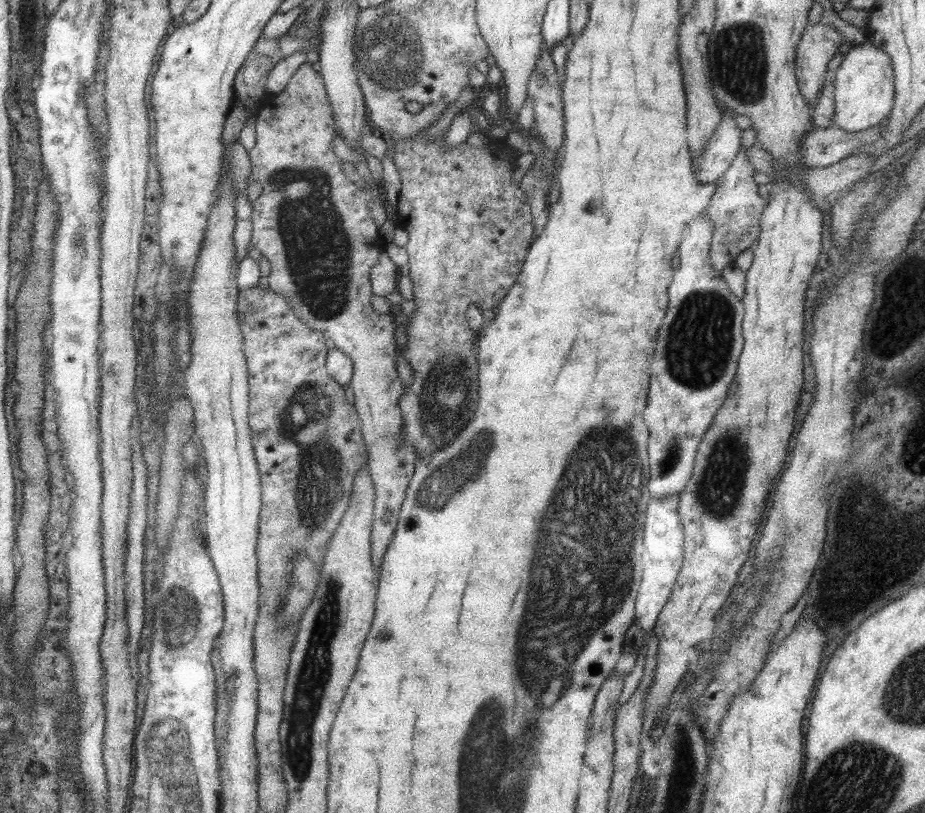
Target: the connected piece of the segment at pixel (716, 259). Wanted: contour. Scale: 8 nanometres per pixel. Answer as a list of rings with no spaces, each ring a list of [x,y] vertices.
[[[748,147],[740,148],[728,170],[716,181],[715,193],[711,196],[710,204],[704,210],[708,212],[708,218],[714,227],[709,257],[714,268],[720,273],[724,268],[735,263],[740,253],[748,248],[754,248],[762,233],[760,215],[768,203],[768,198],[758,193],[759,184],[754,180],[756,170],[746,156],[746,149]]]

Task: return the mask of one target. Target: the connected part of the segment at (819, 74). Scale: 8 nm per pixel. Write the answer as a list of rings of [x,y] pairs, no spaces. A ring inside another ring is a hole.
[[[806,25],[795,60],[796,79],[806,103],[814,105],[818,101],[828,62],[839,52],[838,47],[844,42],[842,34],[830,25]]]

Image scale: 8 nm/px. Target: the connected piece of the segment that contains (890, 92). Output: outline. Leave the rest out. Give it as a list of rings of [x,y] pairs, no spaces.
[[[875,44],[852,46],[838,67],[835,79],[836,125],[851,133],[880,126],[894,108],[895,74],[892,60]]]

